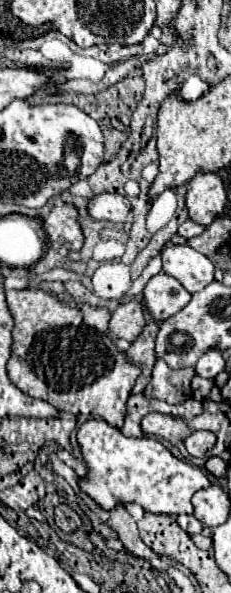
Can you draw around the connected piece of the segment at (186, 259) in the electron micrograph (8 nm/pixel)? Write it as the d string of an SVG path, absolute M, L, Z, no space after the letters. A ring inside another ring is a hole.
M171 246L171 248L163 248L161 252L163 256L163 272L177 278L185 290L189 290L191 294L203 290L207 284L213 282L213 272L215 266L213 262L193 250L191 246Z

